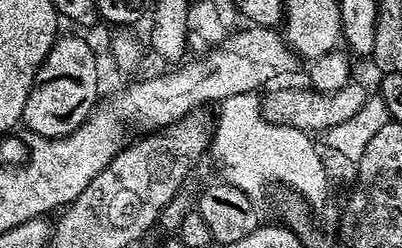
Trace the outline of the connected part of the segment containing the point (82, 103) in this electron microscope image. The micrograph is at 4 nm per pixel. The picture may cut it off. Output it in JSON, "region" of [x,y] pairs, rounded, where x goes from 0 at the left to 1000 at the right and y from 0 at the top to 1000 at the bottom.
{"region":[[[152,137],[104,246],[90,335],[65,391],[57,508],[70,508],[67,524],[85,544],[157,560],[209,500],[244,411],[246,367],[249,286],[239,274],[239,222],[226,181],[199,141]]]}

